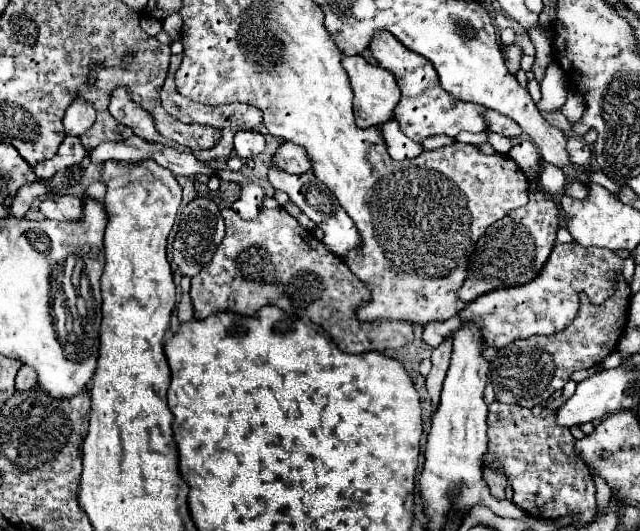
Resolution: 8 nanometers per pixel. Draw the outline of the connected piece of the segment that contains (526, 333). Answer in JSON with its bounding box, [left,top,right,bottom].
[460,243,624,347]

